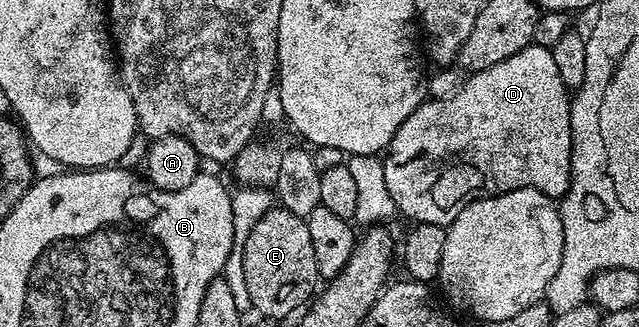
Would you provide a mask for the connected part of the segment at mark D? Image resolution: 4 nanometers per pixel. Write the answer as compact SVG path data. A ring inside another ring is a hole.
M536 44L524 47L524 51L516 51L516 55L508 55L508 59L496 63L487 69L479 69L471 72L470 77L461 82L458 88L449 97L427 99L423 101L404 123L396 131L389 145L384 150L381 158L384 180L387 183L388 195L391 196L395 210L399 214L411 217L411 222L420 225L450 226L456 215L460 214L466 204L482 197L498 196L504 192L516 191L517 188L535 188L544 195L553 199L560 199L568 191L570 186L570 156L572 155L572 123L570 122L570 103L572 100L571 90L567 89L564 79L560 79L560 71L556 67L556 59L552 59L552 49L545 49Z

